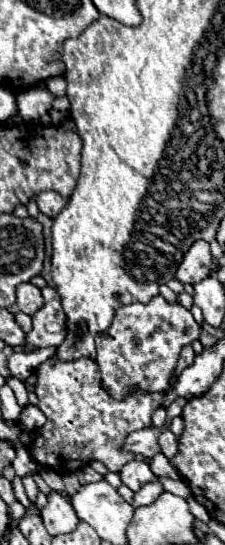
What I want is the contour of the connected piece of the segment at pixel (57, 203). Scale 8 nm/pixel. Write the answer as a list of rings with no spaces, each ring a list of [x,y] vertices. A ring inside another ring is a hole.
[[[41,191],[37,197],[37,205],[39,211],[49,215],[49,217],[57,217],[59,211],[67,205],[67,199],[63,195],[59,195],[57,191]]]

